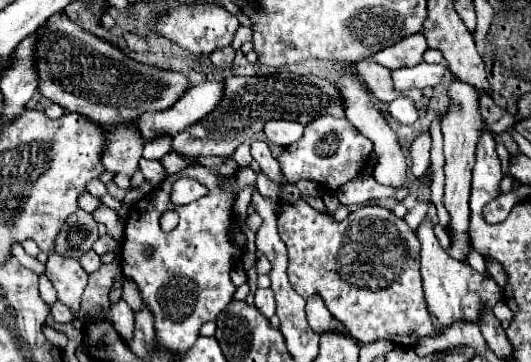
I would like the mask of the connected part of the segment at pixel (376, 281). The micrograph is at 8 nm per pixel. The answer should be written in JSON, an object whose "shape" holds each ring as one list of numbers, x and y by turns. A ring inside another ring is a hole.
{"shape":[[298,200,294,204,282,204,278,226,280,236,288,248,288,278,292,282,292,288,302,298,310,298,314,292,320,294,330,314,340,320,346,330,362,344,372,344,380,338,386,338,398,346,414,346,418,338,436,338,444,334,434,328,424,298,418,258,420,242,416,234,408,228,408,224,392,210,382,206,360,206,358,210,350,212,346,220,338,222,332,214,318,212,304,200]]}

